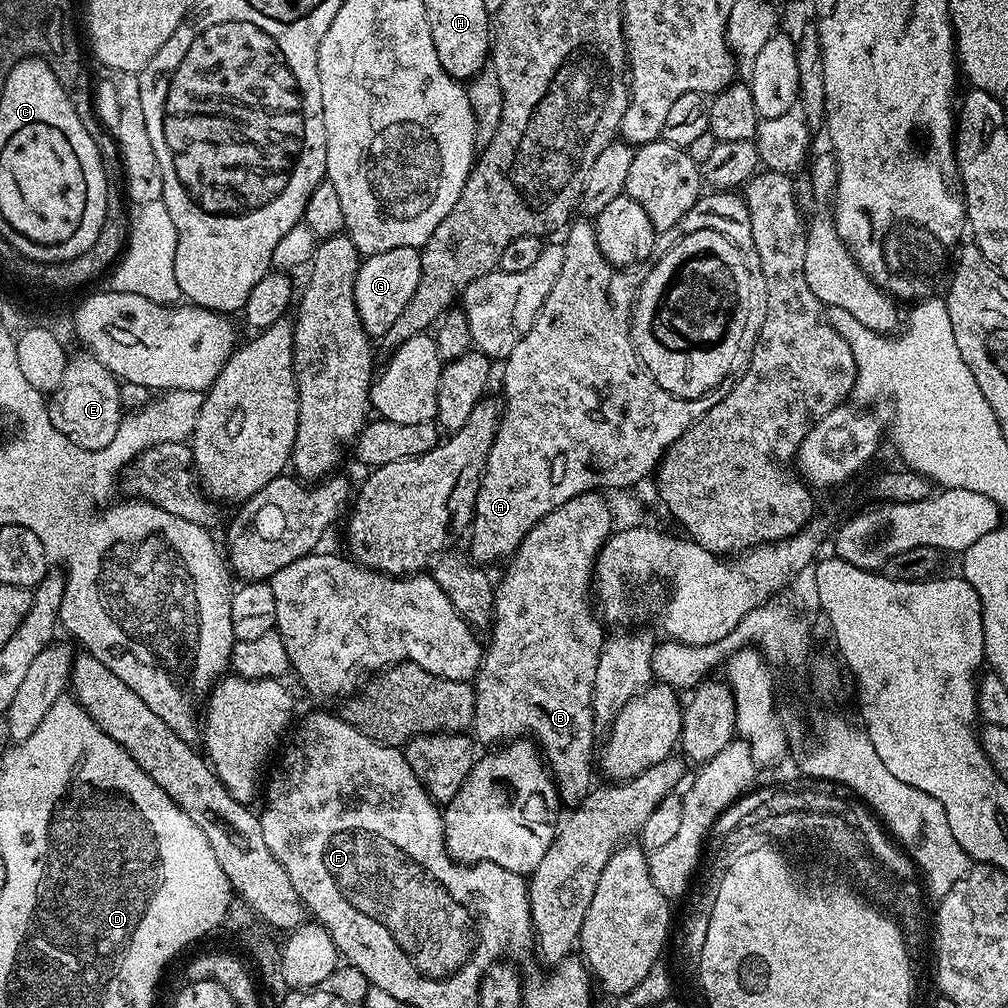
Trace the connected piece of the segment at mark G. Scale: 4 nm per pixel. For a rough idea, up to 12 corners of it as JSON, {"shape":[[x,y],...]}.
{"shape":[[420,253],[361,259],[354,302],[369,337],[394,326],[419,277]]}

